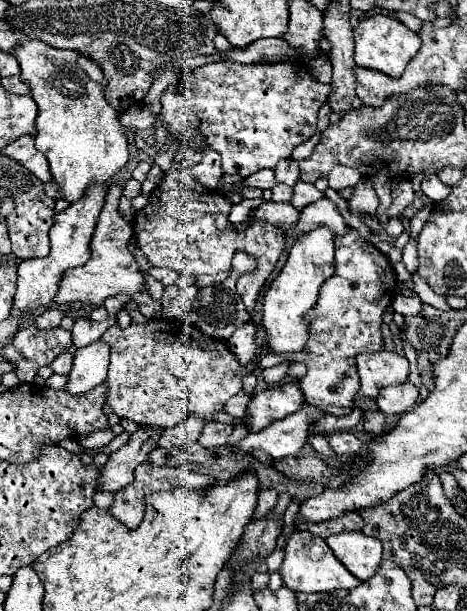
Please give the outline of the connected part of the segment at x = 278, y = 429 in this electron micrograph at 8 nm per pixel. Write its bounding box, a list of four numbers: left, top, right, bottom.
[235,404,323,460]

